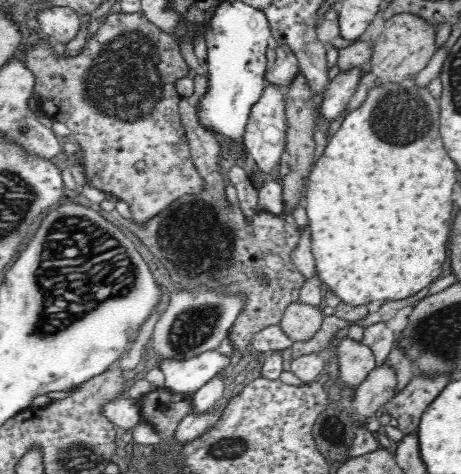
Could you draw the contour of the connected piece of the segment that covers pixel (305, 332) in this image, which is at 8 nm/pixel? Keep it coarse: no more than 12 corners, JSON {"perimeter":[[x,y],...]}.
{"perimeter":[[295,301],[280,327],[291,342],[303,342],[321,328],[319,307]]}

